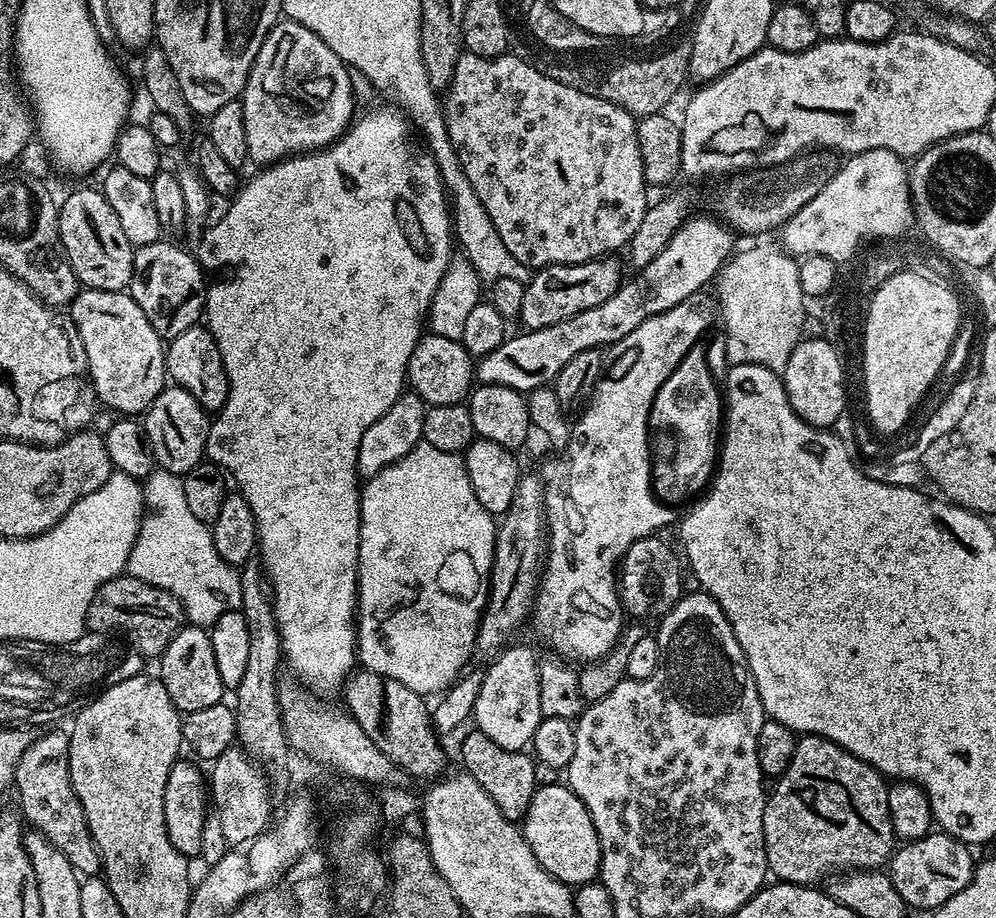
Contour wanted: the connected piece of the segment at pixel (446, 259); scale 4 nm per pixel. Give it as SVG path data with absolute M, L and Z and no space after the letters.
M399 107L392 108L372 108L369 112L364 112L355 117L352 123L348 125L347 132L340 139L328 145L327 148L321 148L315 152L305 152L289 156L280 161L279 164L269 164L257 174L253 180L245 179L239 192L236 193L232 204L224 212L224 217L217 222L213 228L205 227L203 229L204 237L200 240L200 252L198 259L205 273L212 274L216 272L216 281L209 283L206 288L206 327L209 334L214 338L218 350L224 359L224 369L228 375L228 400L223 408L215 413L214 419L208 426L208 447L206 456L211 463L219 466L229 477L236 479L239 495L246 498L250 510L256 519L256 535L258 537L258 556L262 561L264 570L268 574L268 579L272 585L272 604L276 608L276 624L280 627L280 646L283 659L286 664L293 668L295 675L309 689L315 690L320 694L332 692L335 688L343 689L346 681L353 675L354 669L358 664L358 653L356 650L356 583L358 582L358 550L360 549L360 494L362 491L361 481L358 479L356 463L358 462L358 446L362 442L362 434L394 406L394 402L400 397L401 392L406 388L406 377L408 375L408 363L410 354L414 354L414 346L420 340L422 335L422 325L425 323L428 315L428 308L431 300L434 298L435 291L438 290L439 283L442 282L444 272L454 257L452 244L454 248L454 221L450 215L450 200L446 195L444 180L440 176L440 168L436 164L432 153L425 150L419 143L408 137L410 133L410 121Z

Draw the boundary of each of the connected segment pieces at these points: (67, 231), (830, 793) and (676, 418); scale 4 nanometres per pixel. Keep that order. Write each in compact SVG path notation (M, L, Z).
M84 188L72 193L59 207L59 236L76 279L87 289L125 291L133 276L134 246L123 233L119 219L99 190Z
M804 734L796 741L794 758L790 766L775 781L776 789L771 789L764 805L764 817L762 826L764 827L764 849L768 859L768 870L777 881L786 884L802 884L805 886L816 886L827 881L833 875L832 868L836 870L876 870L887 865L894 851L894 837L892 835L892 823L890 822L890 810L888 809L888 784L885 777L881 776L872 765L864 760L859 760L854 754L850 754L842 746L830 742L825 736L815 734Z
M699 344L690 349L678 370L666 380L655 396L649 416L653 427L662 426L658 428L672 432L683 430L681 436L677 437L675 453L669 459L657 461L653 465L653 492L670 506L700 490L702 492L709 485L718 462L724 400L703 348Z

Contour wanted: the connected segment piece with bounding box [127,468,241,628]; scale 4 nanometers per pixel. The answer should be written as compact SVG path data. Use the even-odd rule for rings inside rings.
M156 468L148 474L143 489L149 510L141 517L139 534L128 556L129 575L174 593L184 607L187 621L195 627L210 628L222 614L239 611L239 571L214 550L211 527L198 521L187 507L182 478Z

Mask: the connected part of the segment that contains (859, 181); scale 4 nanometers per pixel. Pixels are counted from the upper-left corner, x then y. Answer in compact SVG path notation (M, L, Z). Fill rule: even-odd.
M875 148L858 152L847 157L845 164L841 163L836 171L829 176L826 186L798 210L782 229L784 235L783 247L793 257L825 256L837 262L848 260L856 252L856 247L867 236L900 236L908 227L913 227L914 213L912 211L912 194L910 191L910 168L898 154L890 150Z

